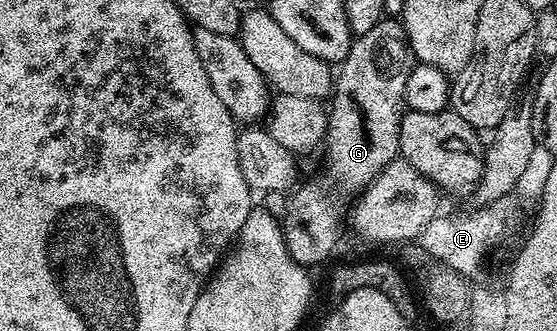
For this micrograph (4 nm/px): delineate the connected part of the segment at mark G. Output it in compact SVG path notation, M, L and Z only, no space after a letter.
M399 19L381 20L377 23L377 27L373 27L373 31L365 31L365 35L355 37L347 57L338 63L337 72L333 77L333 92L329 98L327 114L327 136L325 138L326 149L328 148L327 178L315 177L312 181L305 182L303 186L300 184L290 194L287 210L281 218L283 242L289 255L299 265L304 267L319 265L338 247L339 232L342 231L343 225L345 229L345 218L349 213L348 202L339 200L342 197L352 196L351 198L354 198L362 193L390 161L400 156L401 119L407 99L405 83L409 83L412 68L411 44L407 42L407 33L403 29L402 20Z

